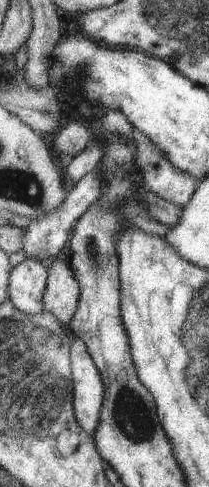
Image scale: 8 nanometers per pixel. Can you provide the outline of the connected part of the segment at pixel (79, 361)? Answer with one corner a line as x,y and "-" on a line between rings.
82,339
73,340
71,347
69,347
69,357
71,357
71,381
75,382
75,387
73,388
73,409
75,410
77,425
85,433
92,435
100,421
100,407
104,401
104,383
101,383
100,370
96,368
92,357
89,357
88,348

